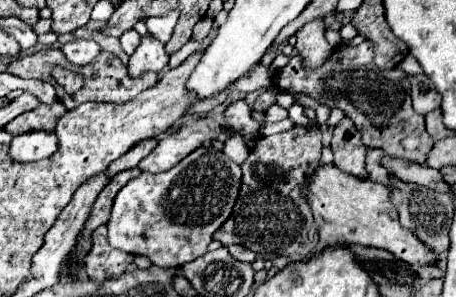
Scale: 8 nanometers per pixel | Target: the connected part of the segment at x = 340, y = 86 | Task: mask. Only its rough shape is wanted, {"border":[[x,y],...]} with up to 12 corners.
{"border":[[373,43],[337,45],[321,69],[295,55],[289,93],[339,107],[367,147],[425,163],[435,139],[409,81],[373,63]]}

